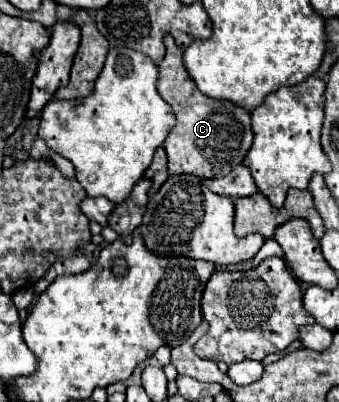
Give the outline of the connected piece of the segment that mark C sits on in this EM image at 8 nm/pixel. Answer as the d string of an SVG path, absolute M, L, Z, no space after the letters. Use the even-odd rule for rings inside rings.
M165 34L165 46L167 54L159 64L157 92L173 108L177 118L177 124L163 144L169 158L169 174L193 174L201 180L221 178L229 174L233 166L239 166L249 152L253 142L251 116L245 108L239 108L231 102L203 96L191 82L183 66L183 50L173 42L171 34Z

